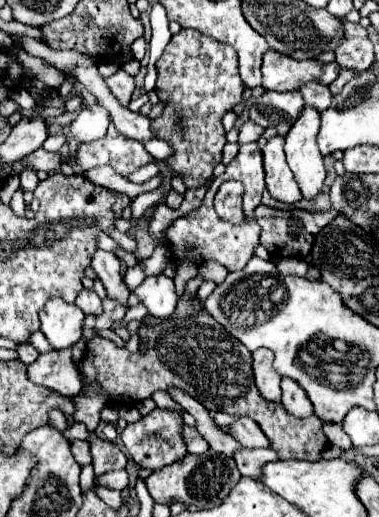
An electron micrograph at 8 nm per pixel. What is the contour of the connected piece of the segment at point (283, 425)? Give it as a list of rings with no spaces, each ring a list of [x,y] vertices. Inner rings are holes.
[[[200,309],[196,317],[166,319],[160,325],[144,325],[140,329],[140,337],[146,343],[144,353],[120,349],[100,335],[94,335],[88,341],[86,359],[82,359],[78,367],[86,377],[86,387],[82,393],[72,397],[72,403],[76,405],[74,419],[78,423],[84,423],[87,429],[96,431],[101,421],[100,413],[110,405],[111,399],[128,397],[138,403],[152,397],[156,391],[168,391],[170,387],[176,387],[200,401],[208,411],[224,411],[234,417],[252,417],[280,459],[322,459],[322,449],[328,445],[328,439],[322,431],[324,423],[316,415],[308,419],[296,419],[282,407],[282,403],[264,401],[252,377],[250,351],[204,309]]]

